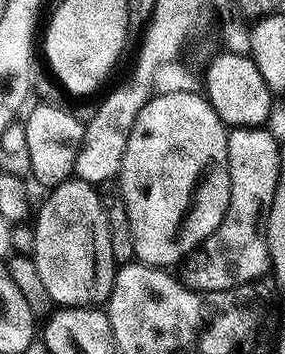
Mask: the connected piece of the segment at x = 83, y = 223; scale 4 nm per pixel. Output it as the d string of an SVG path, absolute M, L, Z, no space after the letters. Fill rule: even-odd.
M71 177L64 180L60 186L53 188L49 192L50 195L42 203L42 208L37 208L36 218L33 220L32 226L34 229L34 254L32 256L36 269L40 273L40 277L44 281L45 287L48 288L48 297L52 297L52 301L59 308L66 307L89 307L93 308L95 305L105 304L106 300L110 297L110 290L114 284L114 272L116 264L112 257L112 241L108 233L108 221L106 220L106 211L102 208L102 195L99 188L95 184L87 183L86 180L77 177Z

